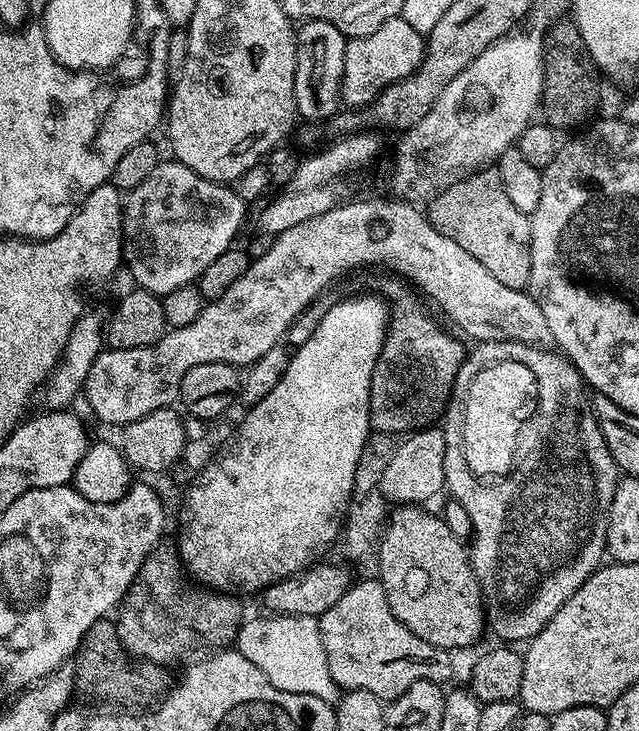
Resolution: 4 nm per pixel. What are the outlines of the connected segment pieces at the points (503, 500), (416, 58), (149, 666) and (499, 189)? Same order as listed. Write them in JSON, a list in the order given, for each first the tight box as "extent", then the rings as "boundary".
[{"extent":[442,340,618,642],"boundary":[[[486,340],[475,345],[476,348],[467,353],[464,357],[464,364],[458,370],[456,384],[461,385],[467,383],[475,375],[480,360],[490,358],[514,358],[515,361],[524,362],[531,367],[532,372],[536,372],[539,399],[543,401],[544,420],[548,420],[548,444],[544,444],[544,456],[540,456],[540,460],[528,460],[528,464],[520,464],[520,472],[516,472],[516,476],[512,476],[512,480],[504,480],[504,484],[496,484],[496,488],[480,488],[479,484],[473,483],[468,477],[468,472],[464,466],[464,460],[460,457],[457,446],[457,433],[455,432],[458,424],[458,402],[451,399],[448,403],[447,411],[442,416],[442,427],[444,437],[446,438],[446,462],[444,463],[444,482],[447,491],[450,493],[451,499],[457,500],[462,504],[466,513],[470,514],[470,522],[472,523],[472,536],[470,539],[470,559],[472,569],[476,575],[476,581],[480,587],[480,591],[484,598],[484,615],[486,617],[486,628],[489,633],[493,632],[500,642],[516,642],[512,640],[521,640],[527,642],[533,636],[537,636],[543,630],[544,624],[550,622],[550,618],[554,618],[554,614],[567,600],[570,594],[574,594],[574,590],[578,590],[578,586],[582,586],[582,582],[586,582],[586,578],[590,578],[590,574],[601,567],[602,561],[606,556],[606,545],[608,543],[608,507],[614,498],[614,490],[616,489],[616,481],[618,479],[618,469],[614,458],[610,458],[610,450],[606,450],[606,438],[602,438],[602,430],[598,430],[598,422],[592,416],[592,410],[589,401],[584,400],[584,392],[586,393],[586,385],[577,372],[576,367],[572,365],[571,360],[567,356],[556,350],[545,350],[543,347],[535,344],[523,344],[522,342],[514,342],[513,340]]]},{"extent":[341,14,425,110],"boundary":[[[396,14],[384,20],[373,32],[351,37],[346,46],[346,62],[342,66],[341,101],[349,109],[360,110],[372,103],[382,90],[394,82],[405,80],[424,60],[425,33],[414,30],[403,15]]]},{"extent":[74,617,175,710],"boundary":[[[109,617],[99,619],[83,636],[74,657],[76,666],[75,691],[86,694],[110,710],[148,710],[175,684],[175,675],[165,665],[138,660],[124,649],[117,636],[118,626]]]},{"extent":[431,166,532,289],"boundary":[[[485,166],[469,172],[454,184],[448,185],[431,201],[432,225],[446,238],[454,238],[462,250],[478,258],[498,282],[511,288],[527,289],[532,261],[532,222],[529,213],[518,210],[502,186],[499,167]]]}]

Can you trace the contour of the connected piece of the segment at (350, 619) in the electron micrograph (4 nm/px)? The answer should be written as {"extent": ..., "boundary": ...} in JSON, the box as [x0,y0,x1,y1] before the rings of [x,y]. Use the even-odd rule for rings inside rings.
{"extent":[318,579,452,700],"boundary":[[[379,579],[353,583],[318,619],[322,650],[326,650],[326,662],[330,662],[330,678],[341,690],[366,690],[379,700],[396,700],[414,682],[429,680],[444,686],[452,676],[451,655],[445,649],[430,646],[430,642],[422,642],[418,634],[406,630],[394,618]]]}

